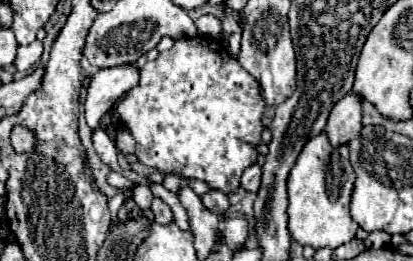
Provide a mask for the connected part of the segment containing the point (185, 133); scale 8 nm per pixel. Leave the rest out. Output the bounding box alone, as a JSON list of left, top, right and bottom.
[117,36,265,194]

